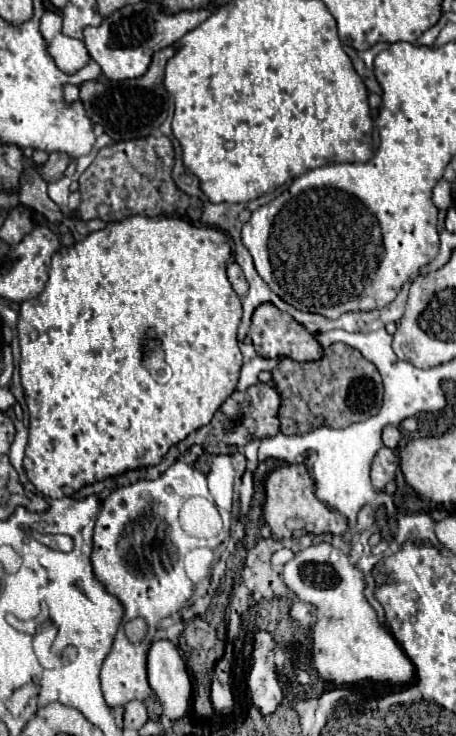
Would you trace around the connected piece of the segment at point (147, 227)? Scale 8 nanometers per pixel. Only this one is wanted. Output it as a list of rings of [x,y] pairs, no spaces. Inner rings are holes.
[[[129,216],[117,222],[107,222],[103,230],[91,232],[85,240],[73,244],[73,246],[63,246],[57,250],[49,262],[49,280],[45,284],[45,290],[33,298],[21,304],[19,310],[19,346],[21,346],[21,386],[25,392],[25,402],[29,408],[29,442],[25,450],[25,472],[27,478],[33,482],[33,486],[43,492],[49,498],[65,498],[75,494],[79,488],[95,484],[99,480],[105,480],[109,476],[123,474],[125,470],[137,470],[145,466],[157,466],[161,458],[169,452],[169,448],[181,440],[185,440],[191,432],[199,430],[201,426],[209,424],[217,408],[235,392],[239,372],[241,372],[241,350],[237,342],[237,326],[241,322],[241,300],[233,292],[225,268],[231,260],[231,246],[229,238],[225,232],[211,228],[211,226],[193,226],[179,216],[163,216],[163,218],[149,218],[149,216]],[[151,334],[159,342],[155,354],[161,354],[165,362],[177,362],[173,366],[173,376],[167,384],[159,384],[151,370],[149,364],[145,362],[143,354],[143,336]]]

